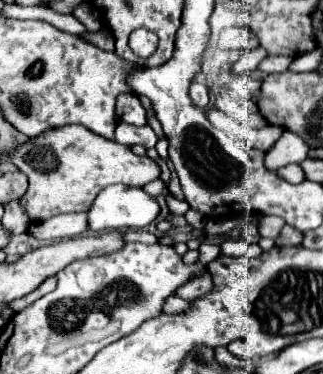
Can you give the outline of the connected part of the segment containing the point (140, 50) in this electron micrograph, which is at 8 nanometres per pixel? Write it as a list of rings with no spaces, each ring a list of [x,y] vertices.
[[[138,29],[138,31],[132,31],[132,33],[130,33],[128,45],[130,45],[130,49],[132,49],[138,57],[148,59],[148,57],[156,51],[156,47],[158,47],[158,37],[156,37],[152,31]]]

